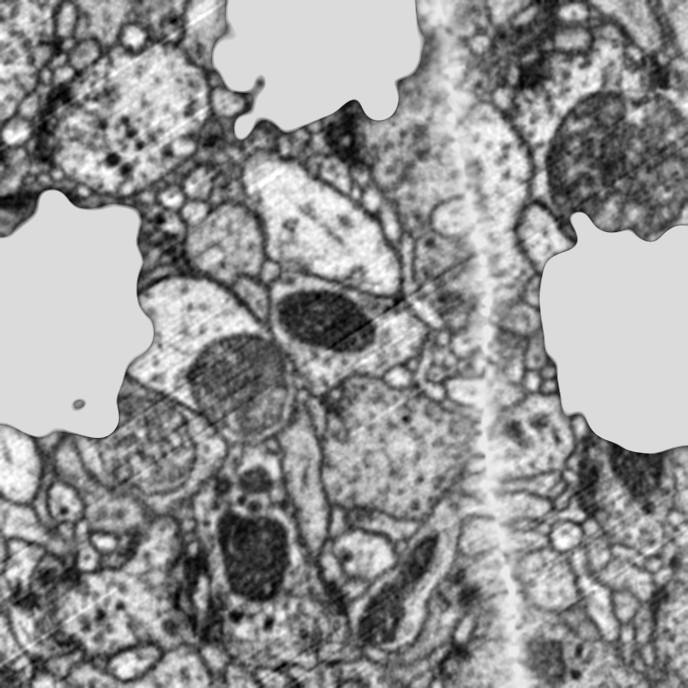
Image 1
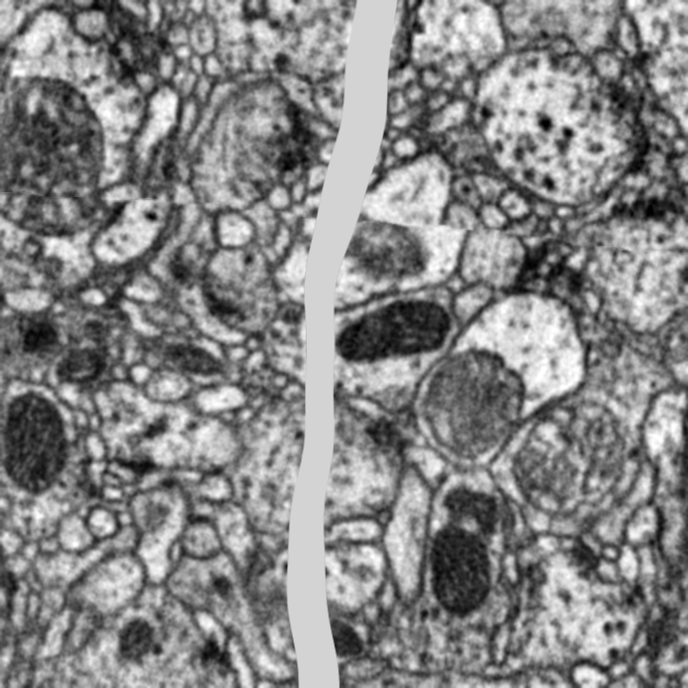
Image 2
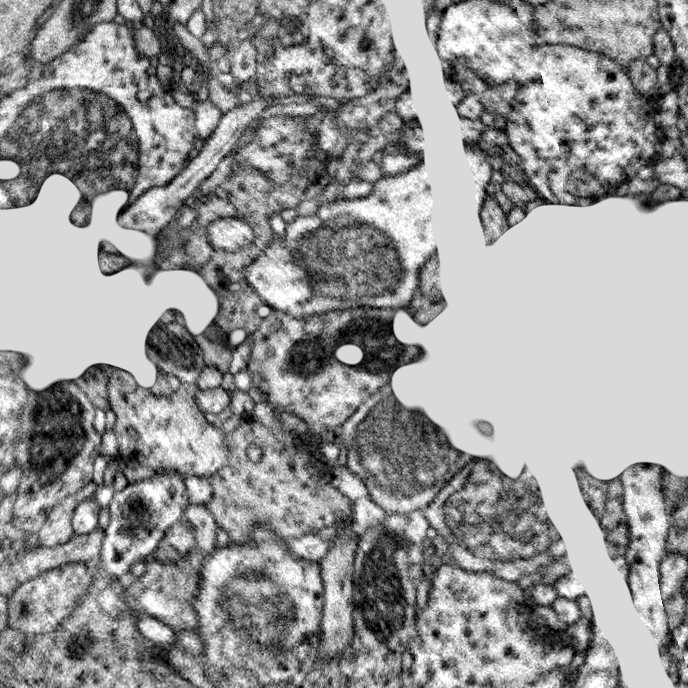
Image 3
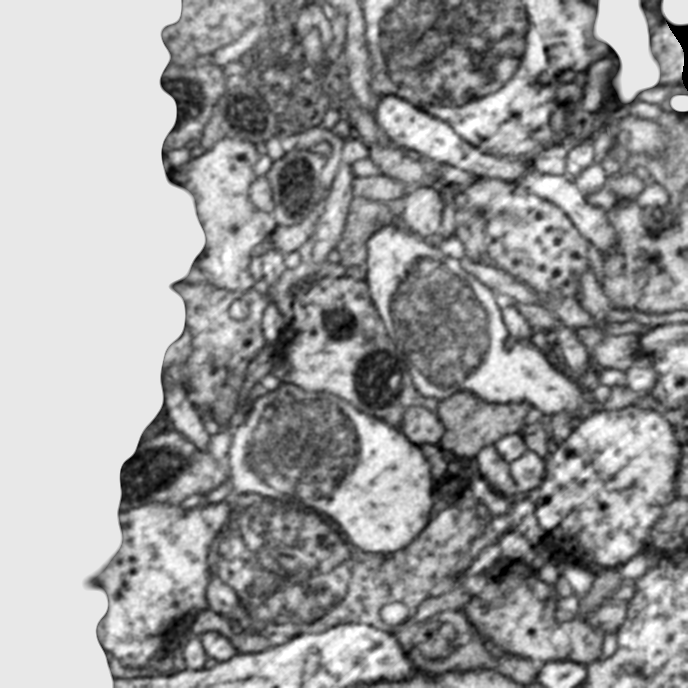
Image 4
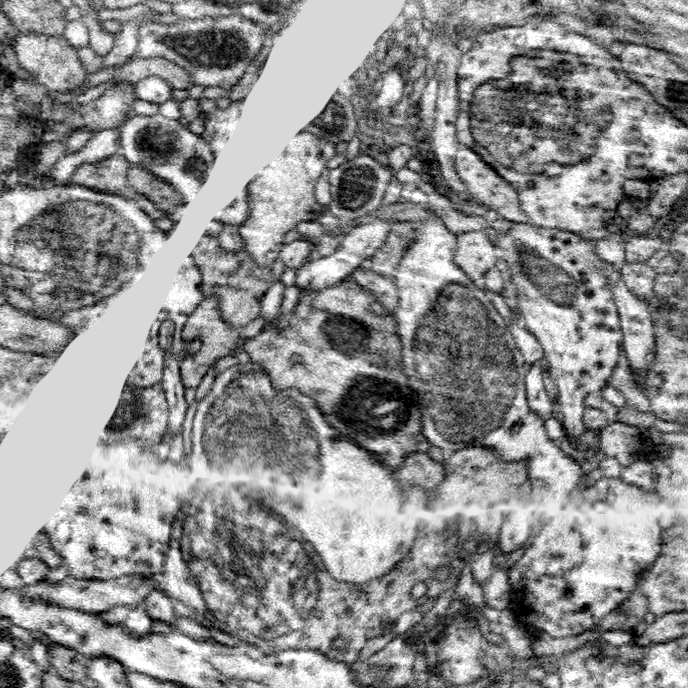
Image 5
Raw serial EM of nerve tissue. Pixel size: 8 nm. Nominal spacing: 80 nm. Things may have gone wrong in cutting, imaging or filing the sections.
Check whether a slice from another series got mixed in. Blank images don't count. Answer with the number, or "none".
none

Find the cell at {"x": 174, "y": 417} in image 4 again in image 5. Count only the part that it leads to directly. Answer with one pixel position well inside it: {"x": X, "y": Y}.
{"x": 171, "y": 381}

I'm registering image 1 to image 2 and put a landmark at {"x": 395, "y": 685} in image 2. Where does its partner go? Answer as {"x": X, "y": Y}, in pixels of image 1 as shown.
{"x": 324, "y": 673}

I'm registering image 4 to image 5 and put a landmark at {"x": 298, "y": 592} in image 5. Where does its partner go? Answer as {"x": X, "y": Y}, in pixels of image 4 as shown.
{"x": 333, "y": 573}

